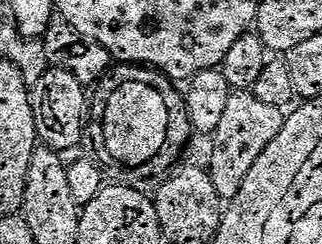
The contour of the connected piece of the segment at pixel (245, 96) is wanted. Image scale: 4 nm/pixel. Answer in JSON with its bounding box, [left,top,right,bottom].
[208,91,284,202]

